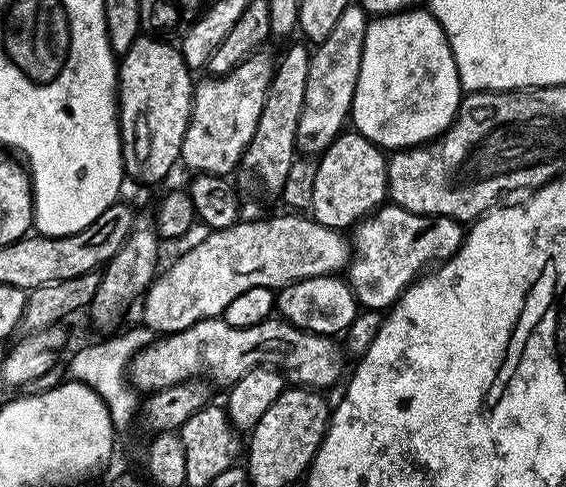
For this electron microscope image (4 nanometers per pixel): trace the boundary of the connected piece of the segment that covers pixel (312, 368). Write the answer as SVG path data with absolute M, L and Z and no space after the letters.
M278 316L269 317L249 328L231 326L222 317L202 318L181 332L156 337L136 351L127 363L127 376L136 391L154 392L203 374L208 374L203 376L212 383L230 384L241 380L245 372L264 365L278 370L292 387L327 392L330 386L337 385L339 381L340 385L345 378L345 350L335 342L338 341L334 337L325 334L298 330L293 323L284 322Z

